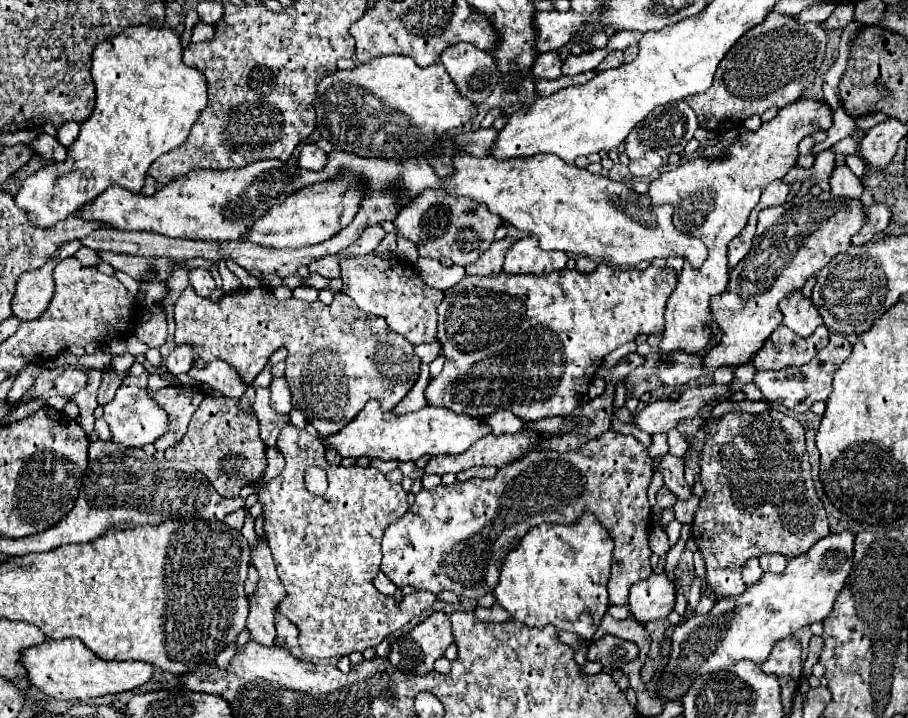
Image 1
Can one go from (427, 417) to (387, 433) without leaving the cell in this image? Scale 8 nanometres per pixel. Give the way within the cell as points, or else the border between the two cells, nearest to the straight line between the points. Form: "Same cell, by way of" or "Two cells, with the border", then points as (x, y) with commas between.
Same cell, by way of (407, 424)

